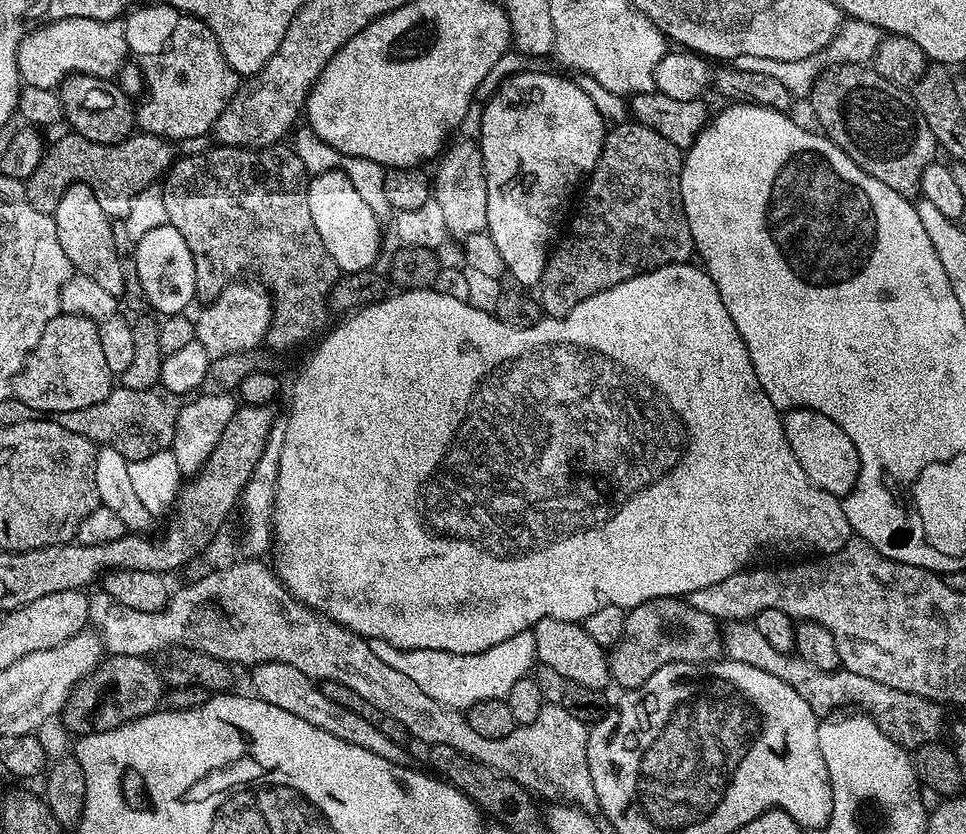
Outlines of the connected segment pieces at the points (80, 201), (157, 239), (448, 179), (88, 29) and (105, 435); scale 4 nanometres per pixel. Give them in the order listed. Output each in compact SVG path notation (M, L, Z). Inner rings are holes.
M71 184L62 194L62 202L58 202L54 213L58 242L62 242L62 250L79 275L98 282L108 293L117 298L123 297L122 262L118 258L118 250L114 250L114 223L112 217L102 210L98 198L94 198L94 190L85 184Z
M170 223L158 226L158 230L150 230L150 234L142 234L135 246L138 278L149 309L153 313L160 312L161 317L181 315L187 309L184 307L196 300L194 258L190 258L190 246L186 246L182 234L178 234Z
M464 140L439 157L440 165L434 172L434 198L446 222L449 237L463 242L470 234L485 231L486 222L486 178L484 177L484 159L479 143Z
M62 18L41 23L41 25L41 28L36 28L33 32L25 31L20 38L16 61L18 62L18 74L24 84L56 90L64 83L66 76L97 76L99 80L112 80L119 77L125 67L124 59L129 59L130 53L123 19Z
M116 386L102 402L94 402L94 406L82 406L82 410L57 412L54 419L58 426L62 426L62 430L70 430L70 434L82 434L82 438L97 446L118 450L118 454L131 462L171 449L180 410L178 397L173 392L163 391L159 387L130 390Z

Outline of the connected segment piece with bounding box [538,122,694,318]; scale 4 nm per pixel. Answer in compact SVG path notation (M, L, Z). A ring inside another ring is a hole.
M620 122L607 129L598 162L592 167L591 173L583 185L583 188L585 187L584 197L580 200L580 209L577 210L576 217L573 218L572 225L568 228L568 233L564 237L562 237L563 235L559 237L559 240L561 239L560 245L558 245L558 240L555 247L551 249L538 285L538 291L540 291L538 301L545 317L559 318L565 316L570 314L570 310L574 310L574 306L578 306L578 302L582 302L602 290L610 290L630 278L653 272L655 268L664 268L667 264L687 264L693 259L694 245L690 234L690 222L686 218L686 210L682 202L682 190L680 189L680 175L683 169L684 156L681 149L676 148L674 142L666 142L666 138L662 138L662 134L658 134L654 130L635 122Z

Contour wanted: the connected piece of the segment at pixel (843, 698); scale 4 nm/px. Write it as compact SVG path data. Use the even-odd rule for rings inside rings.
M729 620L723 625L722 652L729 660L746 662L746 666L766 670L766 674L774 674L774 678L786 682L786 686L794 689L810 705L810 710L814 710L818 718L859 710L871 716L872 721L895 744L901 744L909 750L941 739L940 731L944 728L945 709L937 701L894 690L894 686L882 686L882 682L874 682L874 678L862 678L862 674L854 674L847 670L818 670L818 666L810 666L810 662L806 662L795 652L774 650L774 646L766 642L766 637L759 632L758 626L752 620Z

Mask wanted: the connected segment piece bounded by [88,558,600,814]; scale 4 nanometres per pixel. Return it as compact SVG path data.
M240 558L237 564L228 564L225 568L220 568L217 572L212 572L209 576L202 577L193 588L184 588L177 596L175 593L161 612L130 610L130 606L122 606L122 602L114 602L114 598L107 596L103 590L96 590L96 593L93 591L90 596L90 614L88 615L88 619L91 627L98 633L105 649L114 656L142 656L148 658L153 655L151 652L160 654L170 648L189 648L195 652L213 656L219 660L226 660L233 666L239 666L239 664L255 666L257 664L265 664L266 662L286 662L287 664L292 664L294 670L302 670L302 674L306 674L317 682L329 680L330 682L338 682L342 686L350 686L350 690L354 690L357 694L362 694L362 698L366 698L366 702L371 702L372 705L378 706L378 710L382 710L382 714L390 714L390 718L398 718L398 722L402 722L402 726L406 726L408 735L413 741L421 740L424 746L434 744L438 746L454 746L454 750L458 750L462 754L466 754L470 758L474 758L478 762L482 762L486 766L490 766L494 770L506 774L511 780L516 781L517 784L521 784L523 788L527 788L529 792L535 794L537 797L543 798L543 796L546 796L550 802L574 804L576 807L581 808L583 812L589 814L600 812L600 803L594 794L594 782L590 782L590 766L588 765L589 725L583 724L578 718L574 718L574 714L570 714L565 710L563 704L545 704L534 722L531 722L530 725L516 727L510 734L506 734L506 738L482 738L482 734L478 734L470 727L467 715L465 715L461 709L442 706L442 702L434 702L434 698L429 698L427 694L419 688L418 682L406 678L406 674L401 674L398 670L394 670L394 666L386 666L386 662L382 662L382 658L378 658L378 654L374 654L371 643L369 643L365 637L359 636L357 632L352 632L348 628L343 628L342 625L329 620L327 616L314 611L312 608L306 607L306 605L279 580L275 571L273 571L267 563L259 562L257 559Z

